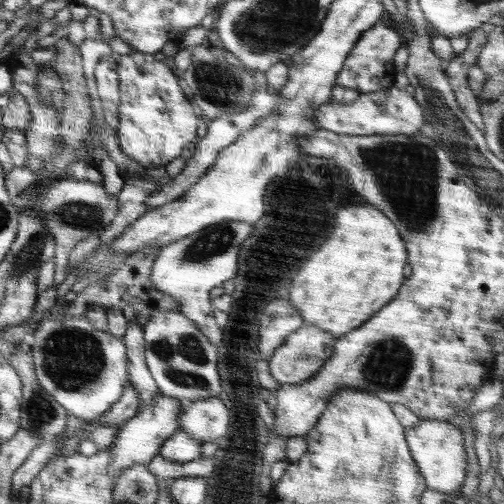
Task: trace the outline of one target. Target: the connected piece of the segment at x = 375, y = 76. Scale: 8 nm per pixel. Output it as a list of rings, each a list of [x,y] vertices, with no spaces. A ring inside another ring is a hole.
[[[378,22],[370,29],[362,33],[356,41],[356,45],[346,57],[335,84],[357,90],[359,93],[376,91],[380,88],[388,88],[394,84],[397,71],[394,68],[395,50],[402,47],[401,36],[394,28],[386,26],[383,22]]]

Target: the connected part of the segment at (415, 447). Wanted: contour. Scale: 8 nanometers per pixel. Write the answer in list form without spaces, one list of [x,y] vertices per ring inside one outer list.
[[[421,419],[414,428],[405,429],[405,439],[418,471],[426,481],[426,488],[445,493],[460,490],[466,476],[468,458],[464,435],[456,425],[439,419]]]

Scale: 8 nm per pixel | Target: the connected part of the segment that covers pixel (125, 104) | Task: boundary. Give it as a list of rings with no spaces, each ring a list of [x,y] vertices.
[[[138,51],[121,55],[117,71],[120,106],[116,140],[120,150],[145,170],[167,166],[173,158],[181,156],[182,150],[196,138],[198,118],[192,104],[184,96],[177,76],[161,56]]]

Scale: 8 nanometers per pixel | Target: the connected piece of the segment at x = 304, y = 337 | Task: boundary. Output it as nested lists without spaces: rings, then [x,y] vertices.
[[[304,324],[299,330],[284,339],[273,355],[268,359],[270,374],[277,380],[279,386],[286,384],[302,383],[308,381],[318,373],[320,367],[330,359],[334,352],[336,337],[330,332],[325,332],[318,326]]]

